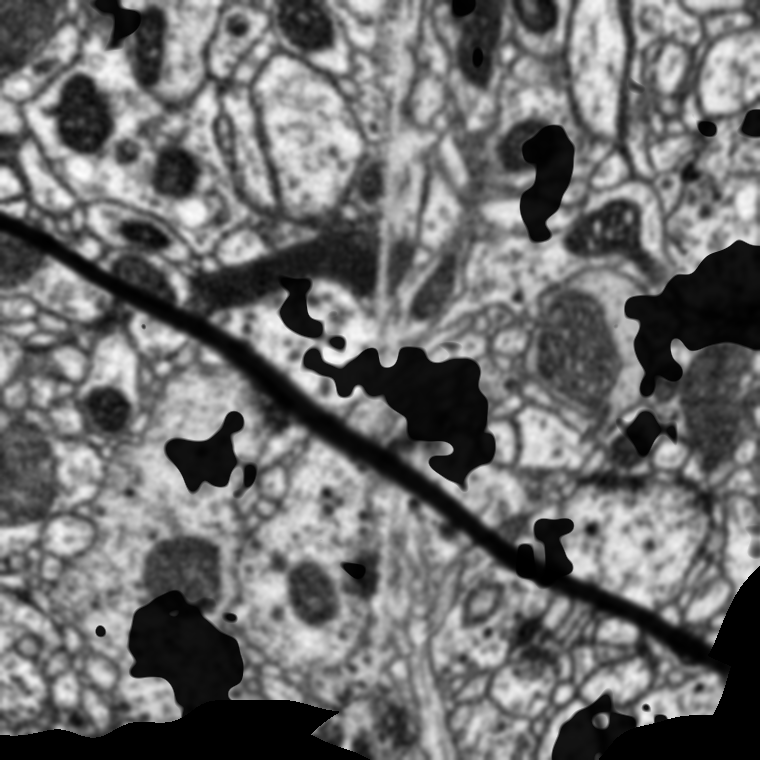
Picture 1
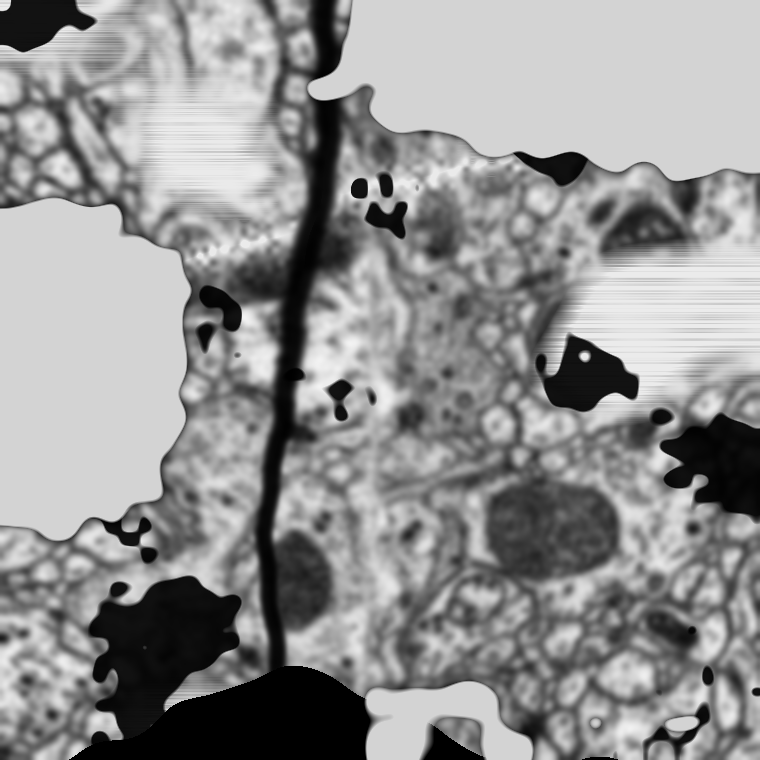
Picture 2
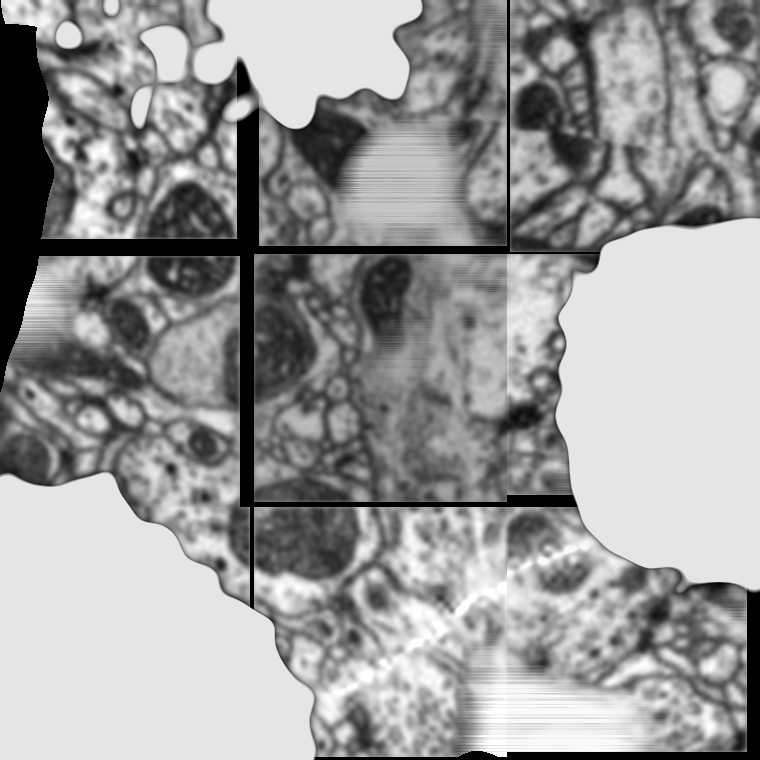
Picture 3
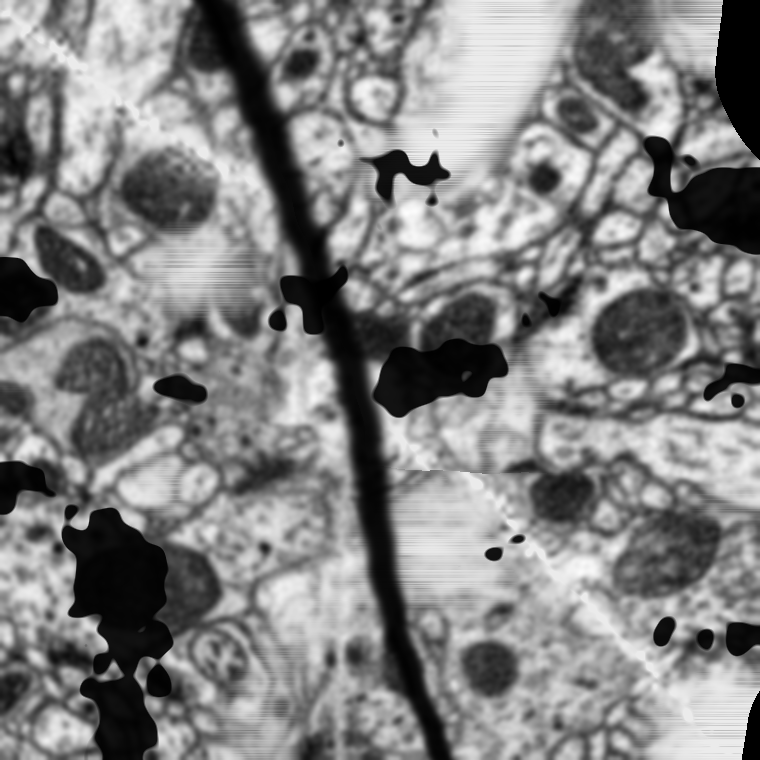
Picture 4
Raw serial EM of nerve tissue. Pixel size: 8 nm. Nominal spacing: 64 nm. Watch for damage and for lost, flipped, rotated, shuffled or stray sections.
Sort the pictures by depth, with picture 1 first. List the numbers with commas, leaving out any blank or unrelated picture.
1, 4, 2, 3

